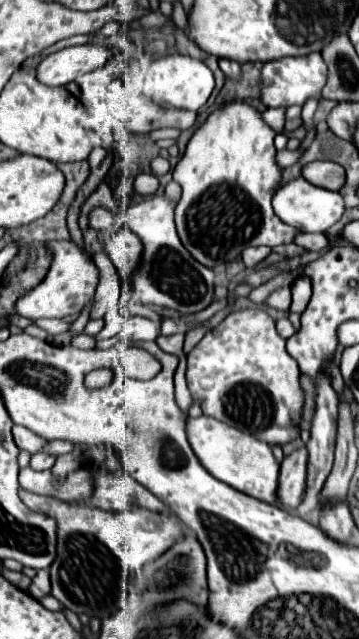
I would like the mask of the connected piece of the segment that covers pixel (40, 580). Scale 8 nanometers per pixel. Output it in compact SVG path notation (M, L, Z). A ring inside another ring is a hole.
M38 570L38 574L36 574L36 578L32 580L28 592L30 592L36 600L40 600L42 596L50 594L50 572L48 572L48 570Z

